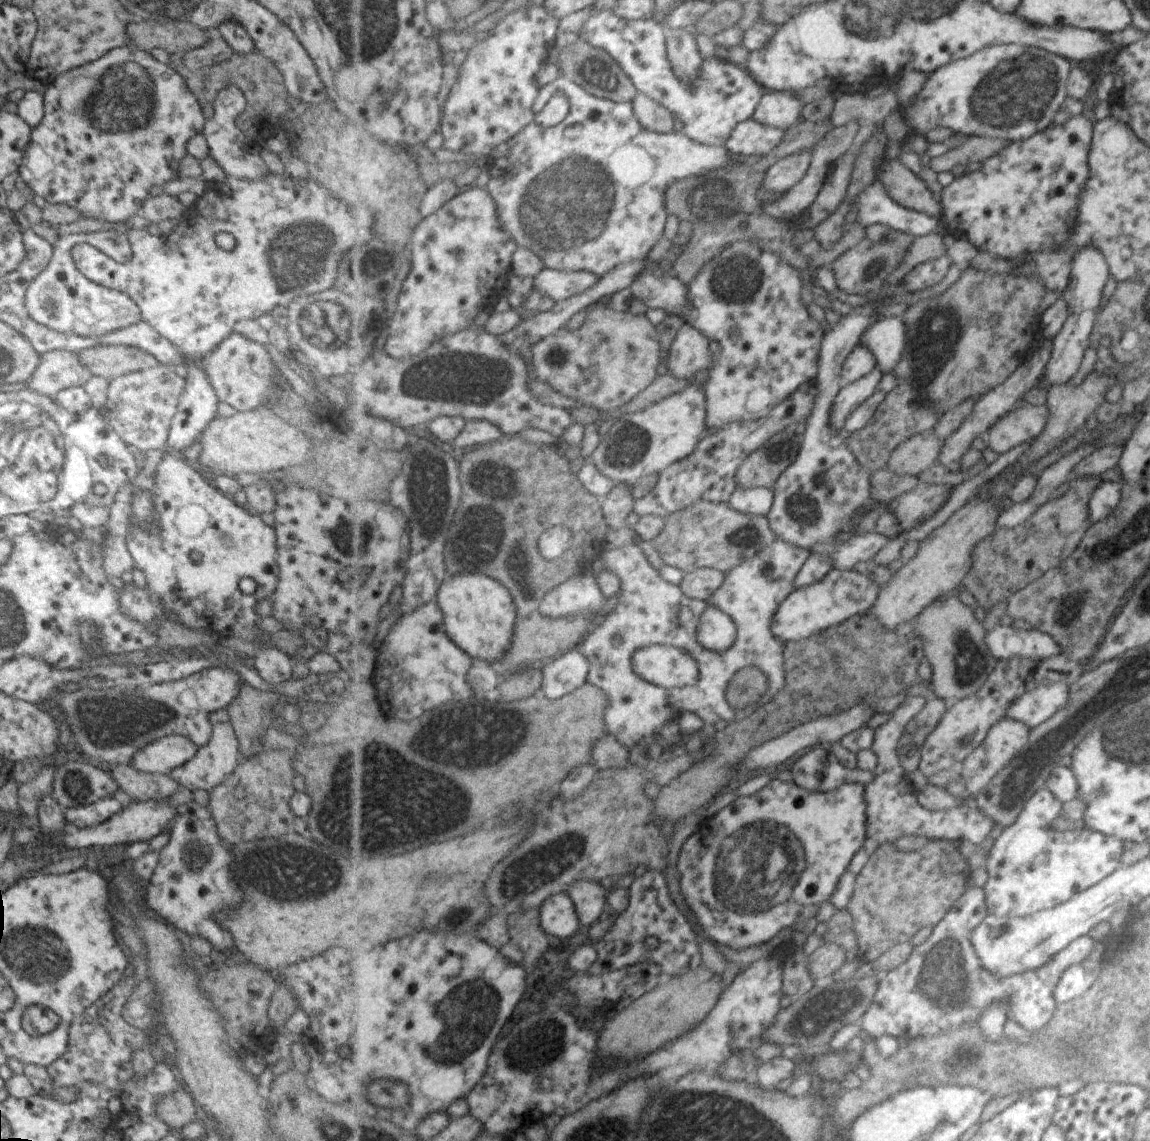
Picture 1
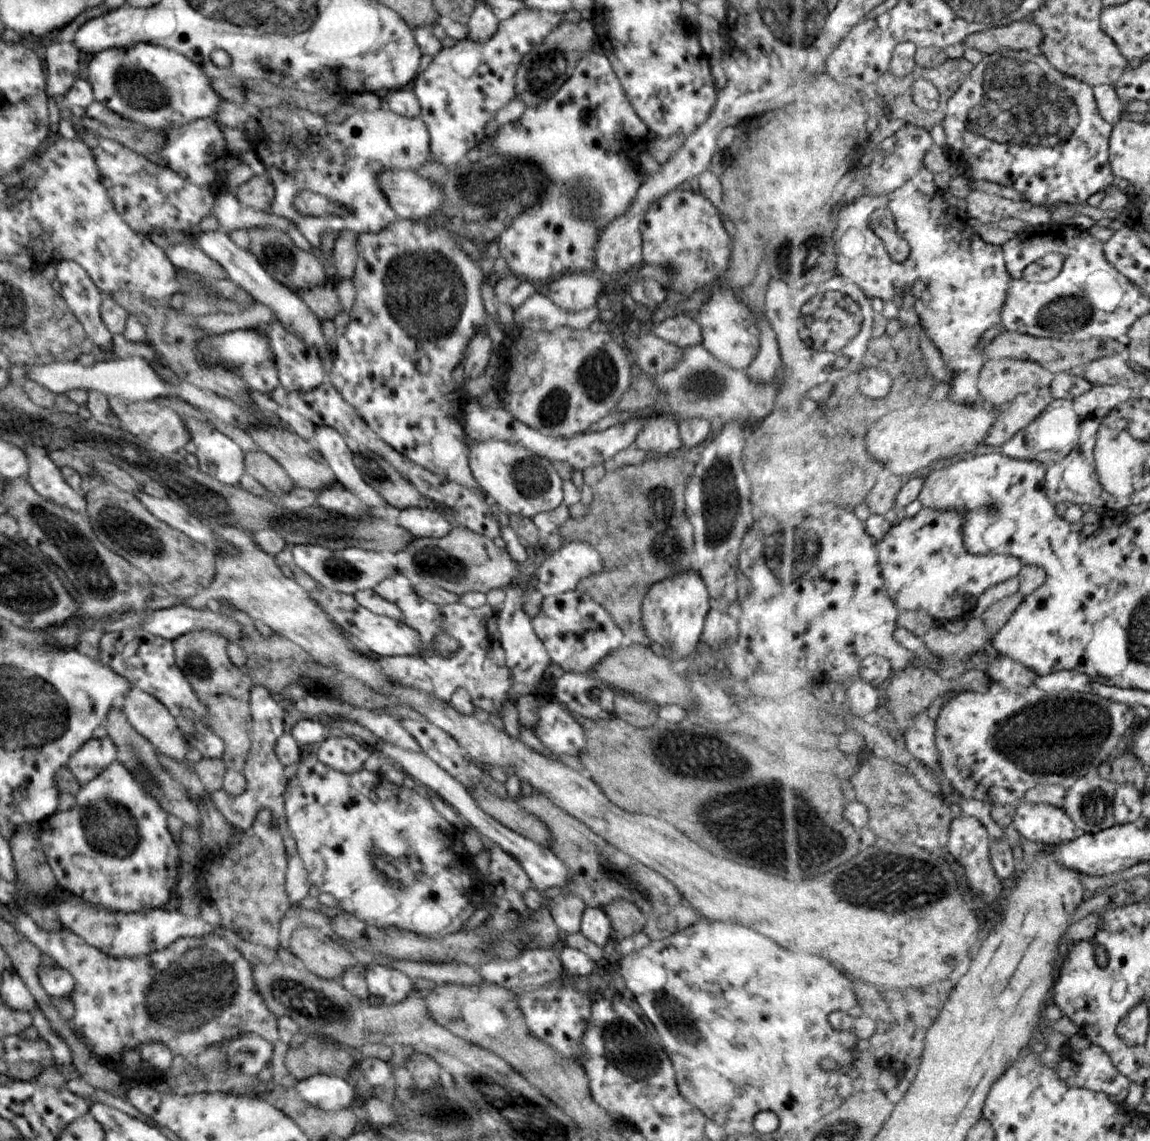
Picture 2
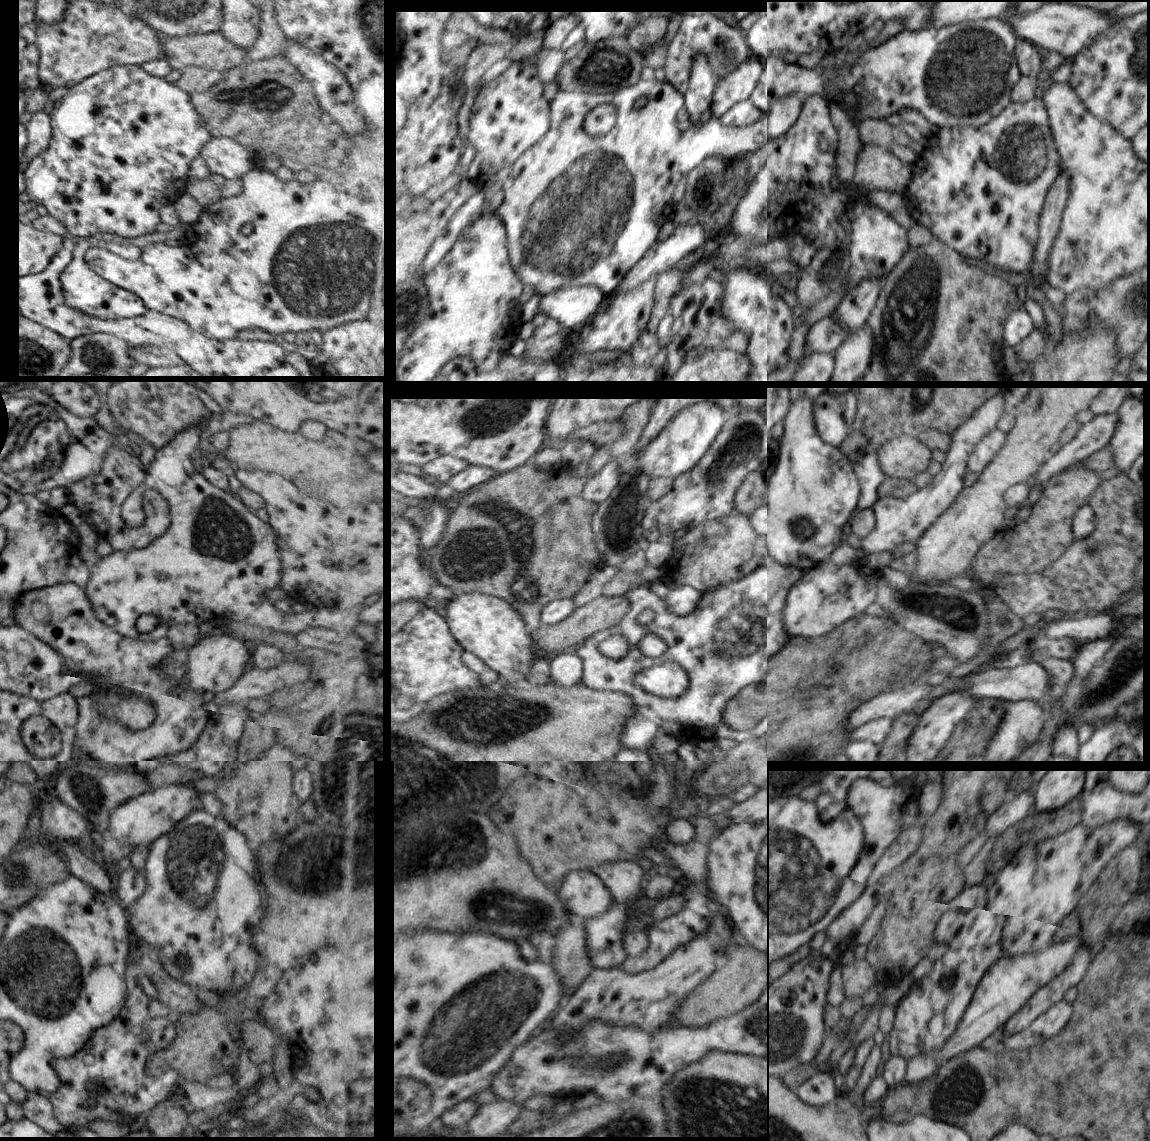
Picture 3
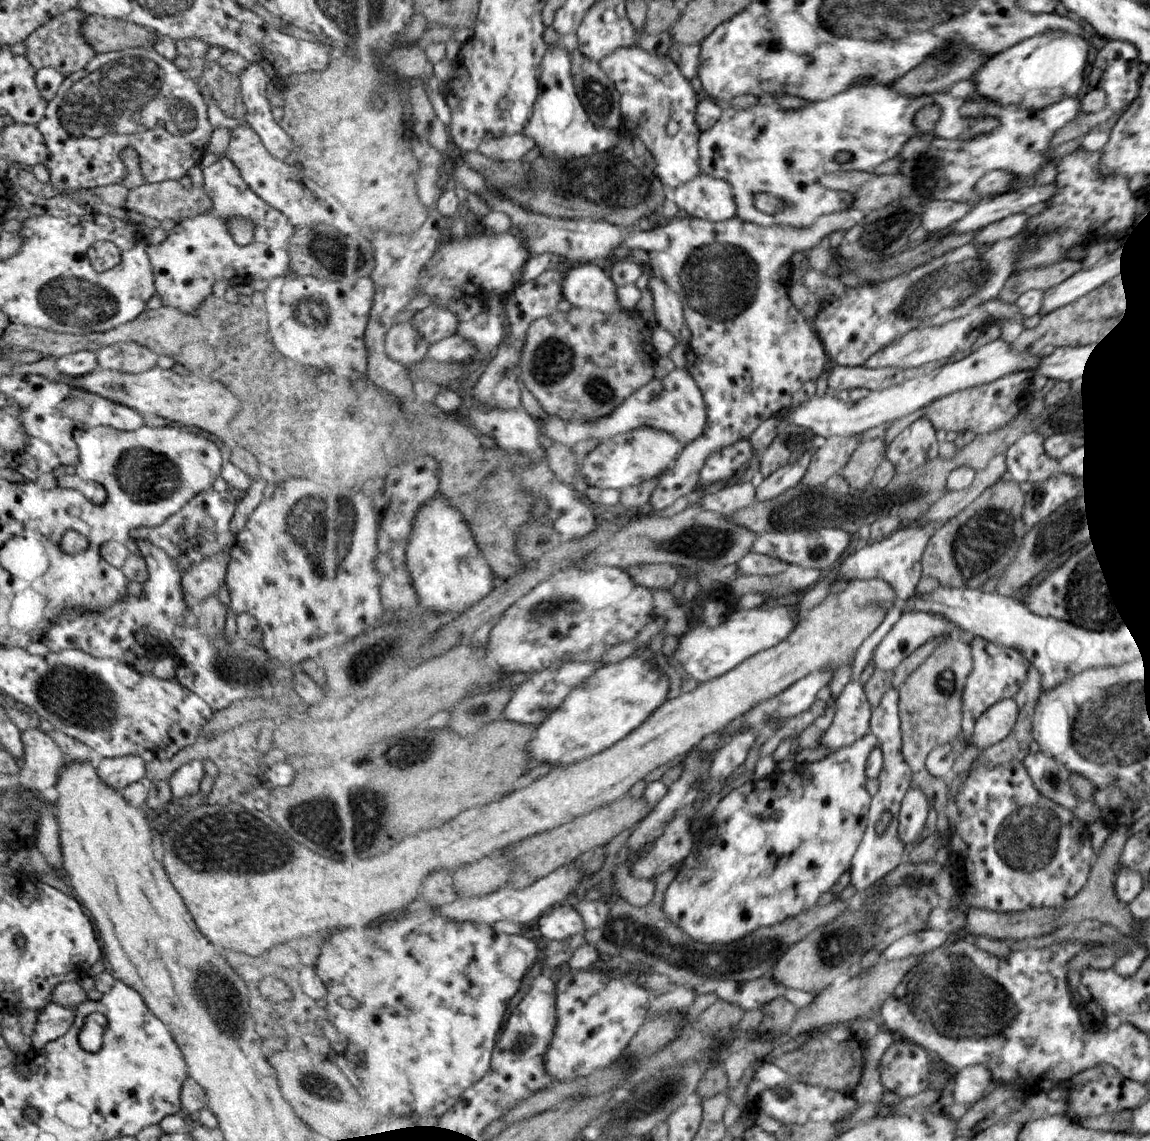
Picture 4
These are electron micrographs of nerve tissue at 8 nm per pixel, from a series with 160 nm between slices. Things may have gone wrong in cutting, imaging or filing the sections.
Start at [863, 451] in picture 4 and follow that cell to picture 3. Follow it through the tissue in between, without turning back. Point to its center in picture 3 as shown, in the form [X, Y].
[905, 459]

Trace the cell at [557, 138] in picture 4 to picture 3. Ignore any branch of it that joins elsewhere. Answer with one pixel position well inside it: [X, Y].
[575, 211]

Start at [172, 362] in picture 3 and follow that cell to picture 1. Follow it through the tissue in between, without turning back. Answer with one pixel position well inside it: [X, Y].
[106, 362]

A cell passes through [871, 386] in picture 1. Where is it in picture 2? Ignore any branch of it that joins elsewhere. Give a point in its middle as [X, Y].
[332, 447]

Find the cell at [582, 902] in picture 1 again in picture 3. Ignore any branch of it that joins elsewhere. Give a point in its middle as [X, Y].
[623, 878]

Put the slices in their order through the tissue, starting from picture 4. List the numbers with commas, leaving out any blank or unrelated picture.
4, 2, 1, 3

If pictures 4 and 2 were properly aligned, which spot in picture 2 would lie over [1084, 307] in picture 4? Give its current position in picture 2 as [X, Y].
[57, 317]

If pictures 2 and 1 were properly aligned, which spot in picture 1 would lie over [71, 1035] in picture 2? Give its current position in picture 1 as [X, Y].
[1072, 1029]

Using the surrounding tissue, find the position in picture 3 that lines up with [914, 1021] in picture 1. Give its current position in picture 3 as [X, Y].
[923, 1054]

